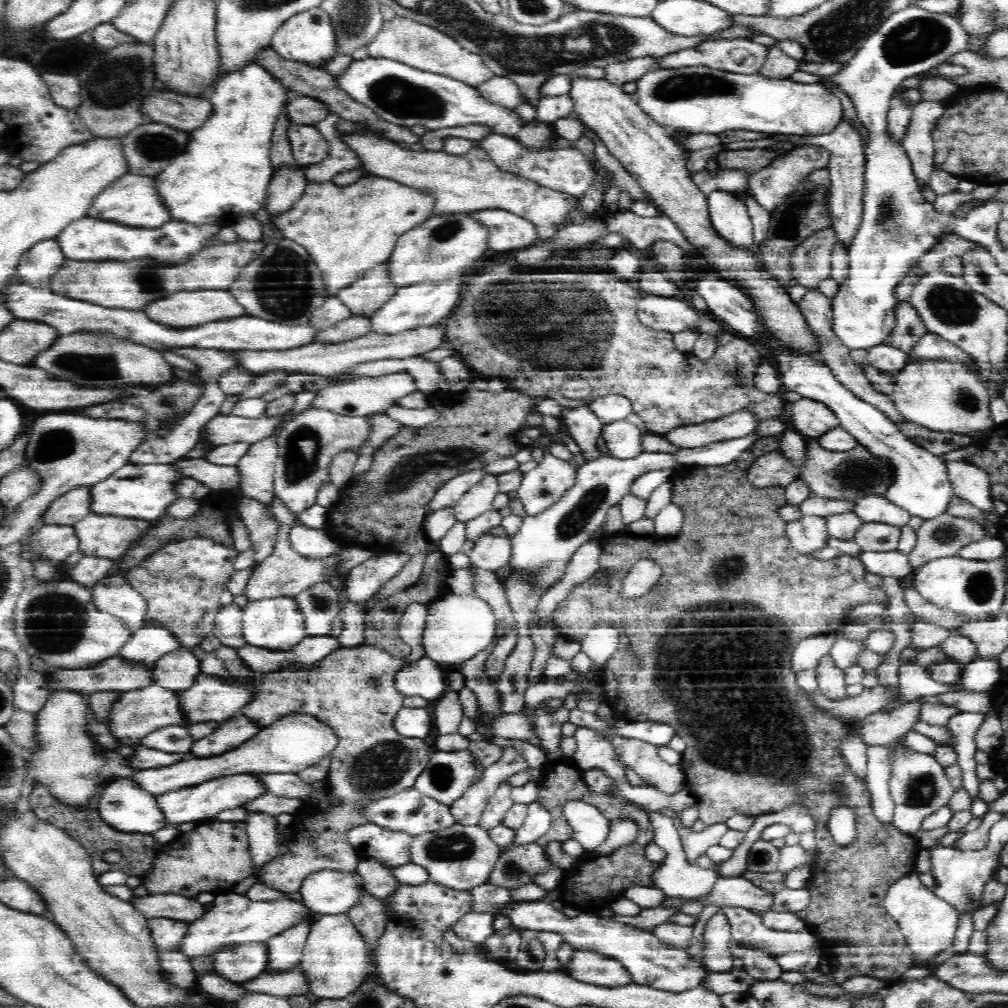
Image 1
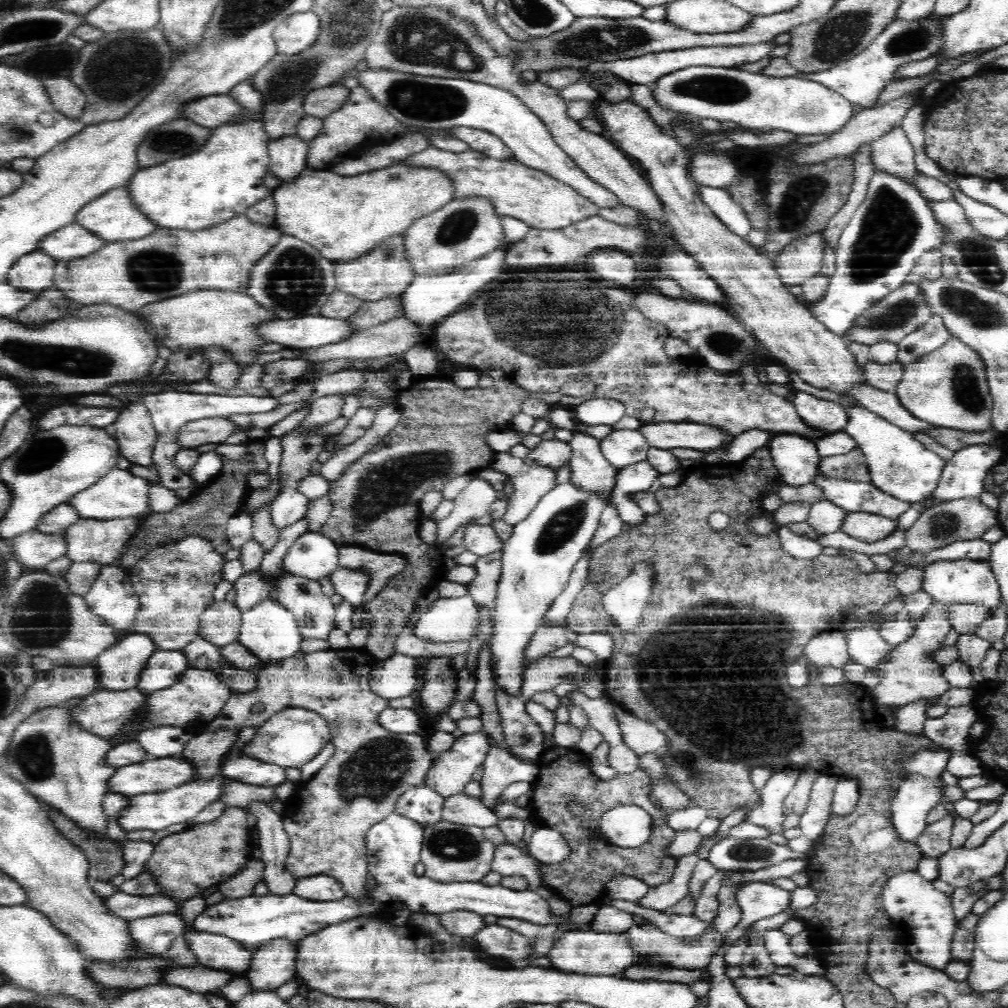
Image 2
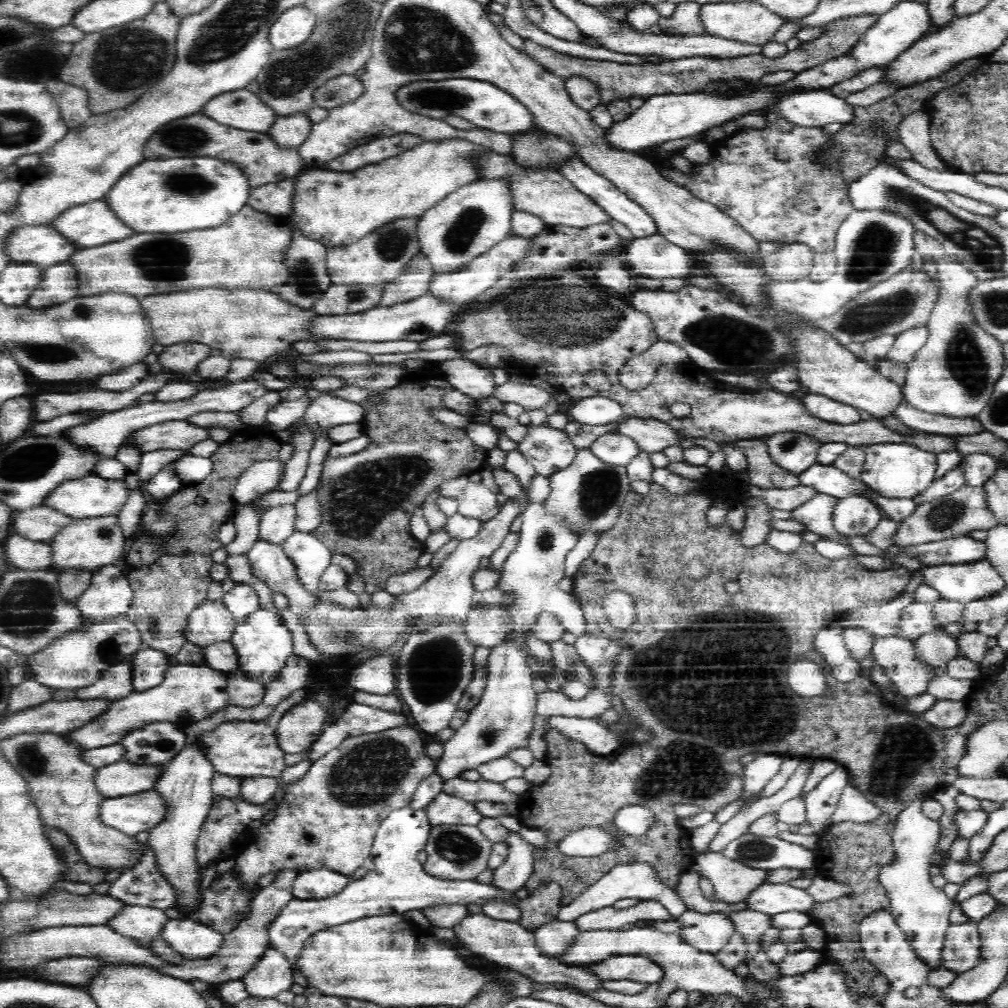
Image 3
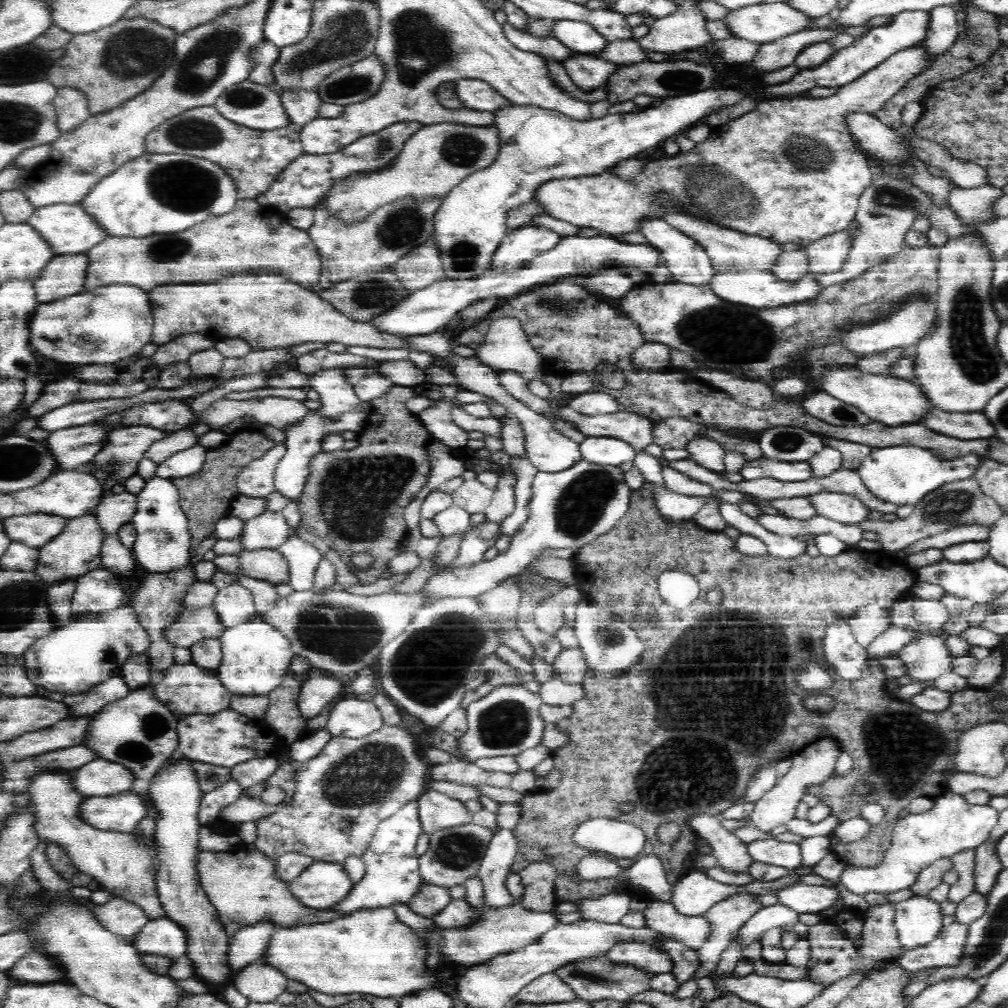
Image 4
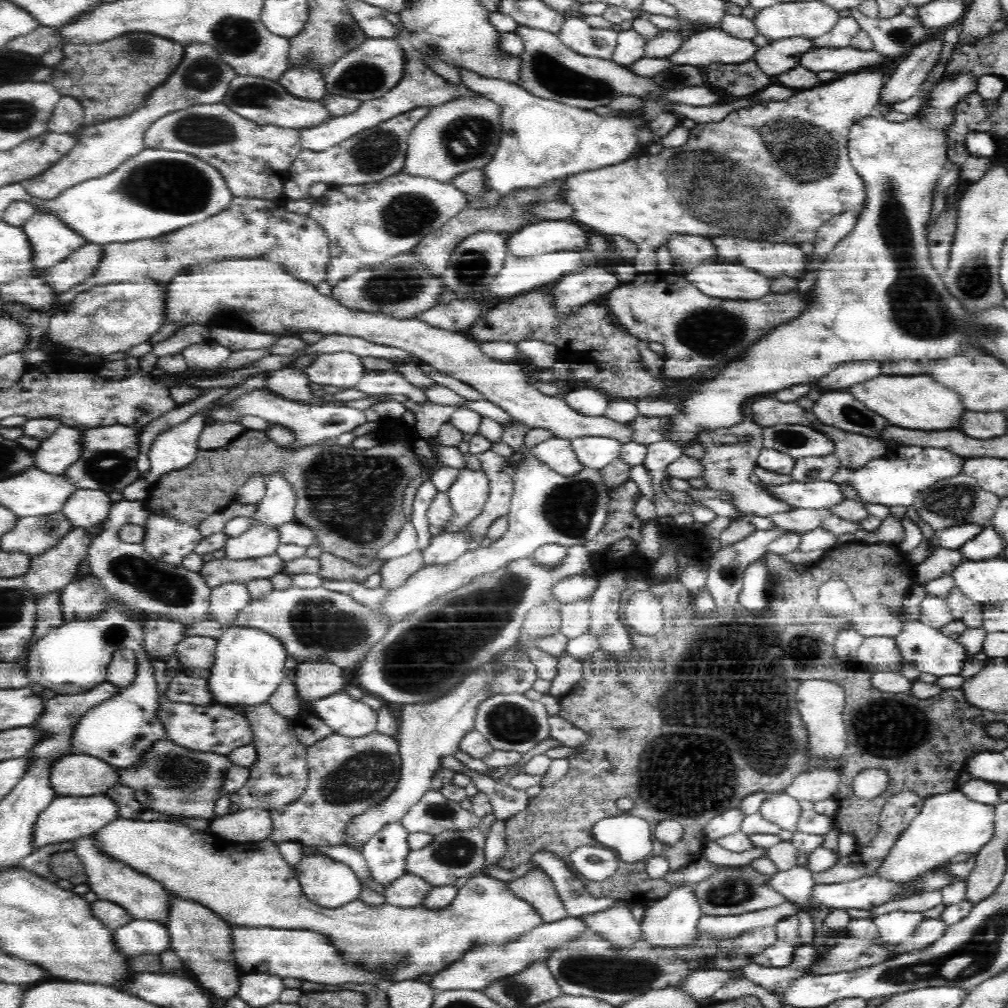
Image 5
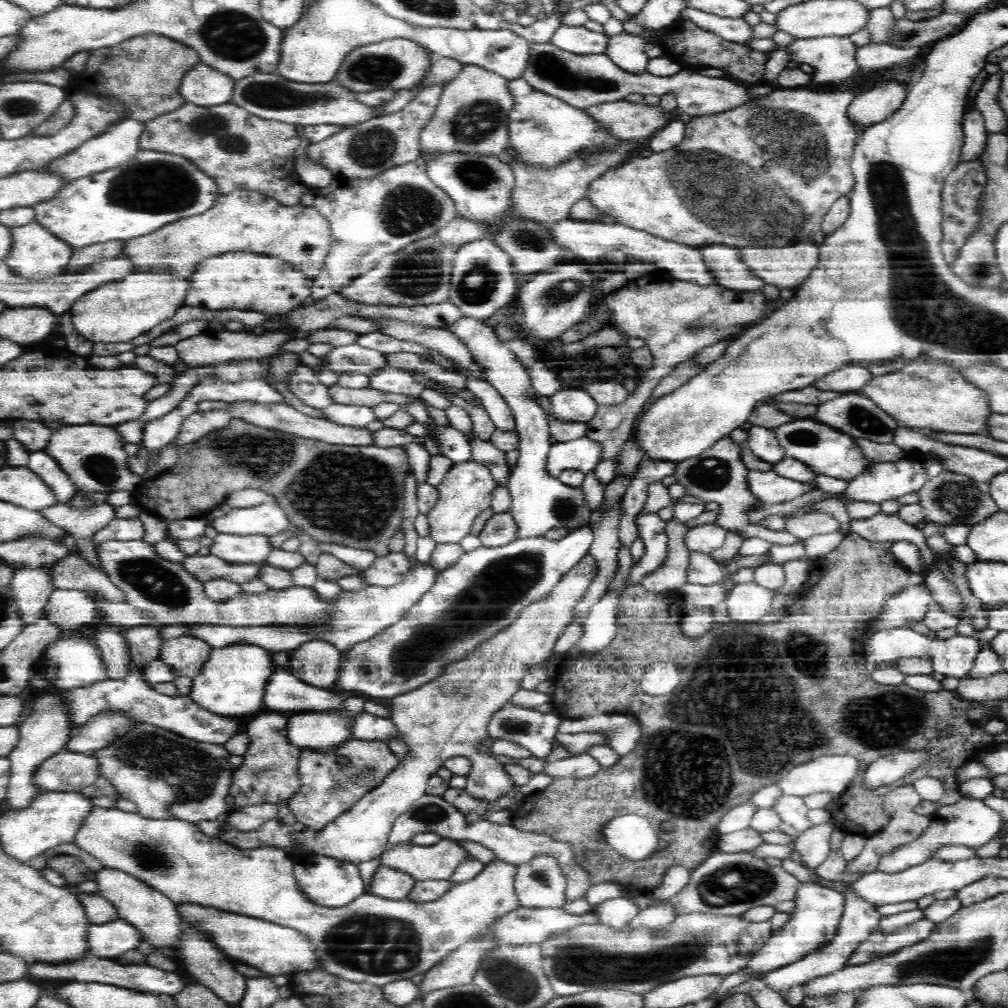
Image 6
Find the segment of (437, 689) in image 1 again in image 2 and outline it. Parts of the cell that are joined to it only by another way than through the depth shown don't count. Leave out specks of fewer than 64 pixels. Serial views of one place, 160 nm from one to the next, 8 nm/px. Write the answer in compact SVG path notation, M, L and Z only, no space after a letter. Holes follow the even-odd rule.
M396 652L390 658L377 659L370 672L370 687L389 701L412 697L417 687L414 678L416 657Z

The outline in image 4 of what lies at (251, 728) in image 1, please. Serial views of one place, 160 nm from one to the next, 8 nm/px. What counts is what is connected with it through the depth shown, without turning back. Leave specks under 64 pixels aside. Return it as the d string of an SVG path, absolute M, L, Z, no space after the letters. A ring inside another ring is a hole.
M178 762L176 766L171 766L171 764L164 766L153 778L150 793L152 793L153 805L157 808L157 815L154 815L156 832L153 834L157 836L155 839L157 848L154 850L154 854L160 861L157 872L157 893L166 912L165 917L182 927L182 932L186 936L186 956L190 959L191 966L196 966L196 970L204 978L204 982L206 980L208 982L228 982L228 976L232 970L230 967L232 937L225 931L219 913L207 899L206 891L200 887L198 873L196 873L196 845L200 843L201 835L198 808L200 808L203 792L198 788L194 770L191 770L189 764L183 764L183 762Z

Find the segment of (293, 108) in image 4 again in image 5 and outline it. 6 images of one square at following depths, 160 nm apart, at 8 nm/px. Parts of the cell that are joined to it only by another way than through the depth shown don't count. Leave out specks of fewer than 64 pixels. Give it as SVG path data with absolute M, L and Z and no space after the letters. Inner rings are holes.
M289 66L278 81L293 96L308 97L308 99L322 99L328 96L327 90L324 90L322 72L318 70Z

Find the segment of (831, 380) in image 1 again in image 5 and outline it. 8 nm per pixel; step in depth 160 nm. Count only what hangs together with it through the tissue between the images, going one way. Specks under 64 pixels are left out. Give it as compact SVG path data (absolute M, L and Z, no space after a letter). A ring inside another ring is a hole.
M891 446L884 456L872 459L856 470L838 468L831 480L850 484L862 503L880 504L889 508L895 505L910 507L918 496L938 480L962 473L962 457L948 450L920 446Z

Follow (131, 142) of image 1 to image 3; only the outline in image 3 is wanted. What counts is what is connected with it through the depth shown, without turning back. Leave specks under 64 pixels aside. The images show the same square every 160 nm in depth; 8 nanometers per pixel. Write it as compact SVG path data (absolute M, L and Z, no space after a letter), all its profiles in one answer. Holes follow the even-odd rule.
M201 111L163 124L149 137L143 148L143 155L145 159L188 158L192 160L195 157L205 156L224 160L235 164L242 174L246 175L251 189L280 181L284 177L294 177L305 169L304 161L297 149L282 147L266 132L247 131L220 124Z

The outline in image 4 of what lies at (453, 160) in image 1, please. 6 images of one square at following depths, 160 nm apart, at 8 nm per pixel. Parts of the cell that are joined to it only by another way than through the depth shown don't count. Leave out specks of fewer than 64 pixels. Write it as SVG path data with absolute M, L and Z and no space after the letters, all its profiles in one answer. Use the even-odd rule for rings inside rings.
M919 44L914 47L902 49L888 56L882 61L882 64L876 64L874 68L868 69L862 76L858 76L848 82L848 84L838 87L838 92L832 94L832 96L825 98L802 96L794 97L793 99L768 99L768 102L760 102L760 104L756 104L755 108L744 114L744 116L720 125L720 136L714 134L714 130L712 130L712 136L709 136L704 141L699 141L698 144L695 144L695 148L688 150L688 152L681 151L675 157L665 155L661 159L647 158L646 166L631 179L624 179L624 177L620 177L620 175L606 170L600 175L549 180L548 183L541 184L532 199L537 200L544 207L548 215L558 218L558 220L565 220L570 224L574 224L574 226L592 227L594 230L602 231L603 234L614 237L616 235L632 234L632 232L640 233L644 222L664 219L668 205L660 205L658 199L656 199L656 194L663 194L663 196L667 196L669 202L675 202L675 210L681 212L681 214L690 215L693 216L693 218L700 218L705 220L705 222L716 223L718 226L728 227L730 230L740 231L747 235L758 235L780 244L794 242L794 244L805 248L809 244L812 244L812 242L828 236L828 234L836 234L836 232L840 232L840 230L845 230L847 226L854 221L859 200L862 194L864 194L865 188L872 183L872 172L870 171L870 166L867 164L868 158L866 158L862 152L855 149L855 145L851 141L852 135L847 127L846 116L849 116L850 112L851 114L857 112L874 114L879 108L882 108L884 103L888 102L896 92L900 92L912 78L916 78L916 76L920 76L924 70L928 70L934 60L934 57L930 57L930 55L926 53L926 47L922 47Z

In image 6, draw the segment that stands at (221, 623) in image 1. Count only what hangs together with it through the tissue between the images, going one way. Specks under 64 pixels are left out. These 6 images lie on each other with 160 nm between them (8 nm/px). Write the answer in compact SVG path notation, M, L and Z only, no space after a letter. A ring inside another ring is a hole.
M130 627L124 632L124 636L130 649L131 666L138 666L138 668L160 659L160 650L167 642L162 636L160 627Z

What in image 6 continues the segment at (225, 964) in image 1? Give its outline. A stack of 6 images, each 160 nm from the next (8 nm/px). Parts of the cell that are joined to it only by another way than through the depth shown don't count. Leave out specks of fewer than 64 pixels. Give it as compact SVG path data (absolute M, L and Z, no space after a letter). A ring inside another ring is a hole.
M122 919L88 925L85 933L87 950L100 958L114 959L138 948L142 941L142 934Z

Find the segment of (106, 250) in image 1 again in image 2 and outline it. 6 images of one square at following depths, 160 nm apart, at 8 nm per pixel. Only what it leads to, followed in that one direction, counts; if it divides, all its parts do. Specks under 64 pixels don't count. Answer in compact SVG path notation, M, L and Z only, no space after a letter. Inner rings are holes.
M74 222L44 236L35 250L42 251L42 254L50 255L50 258L59 262L88 256L92 252L98 252L108 243Z

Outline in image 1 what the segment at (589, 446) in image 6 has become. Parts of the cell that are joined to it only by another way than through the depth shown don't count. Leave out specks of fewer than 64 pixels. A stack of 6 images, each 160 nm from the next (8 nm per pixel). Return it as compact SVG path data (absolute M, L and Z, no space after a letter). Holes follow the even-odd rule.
M626 419L604 424L601 435L611 458L634 459L641 454L644 434Z

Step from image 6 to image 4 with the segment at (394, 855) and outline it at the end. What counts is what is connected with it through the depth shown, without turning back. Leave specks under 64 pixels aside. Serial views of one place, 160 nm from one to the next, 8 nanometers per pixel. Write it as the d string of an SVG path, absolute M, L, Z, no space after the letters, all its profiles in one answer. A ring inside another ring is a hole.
M461 824L452 828L438 829L430 834L428 851L419 856L419 872L425 883L438 887L464 885L470 878L477 877L481 861L488 844L493 837L493 830L485 825Z

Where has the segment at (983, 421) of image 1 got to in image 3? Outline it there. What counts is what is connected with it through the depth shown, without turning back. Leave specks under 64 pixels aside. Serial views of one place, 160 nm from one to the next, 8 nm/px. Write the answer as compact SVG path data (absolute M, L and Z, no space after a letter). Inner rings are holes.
M942 255L938 260L937 278L939 282L938 300L927 320L926 344L910 363L907 364L906 380L902 384L905 402L914 408L922 408L922 412L934 412L944 416L960 416L978 418L979 413L988 405L997 382L1005 374L1006 361L1003 345L976 321L972 303L968 299L970 290L980 282L979 277L956 257Z

